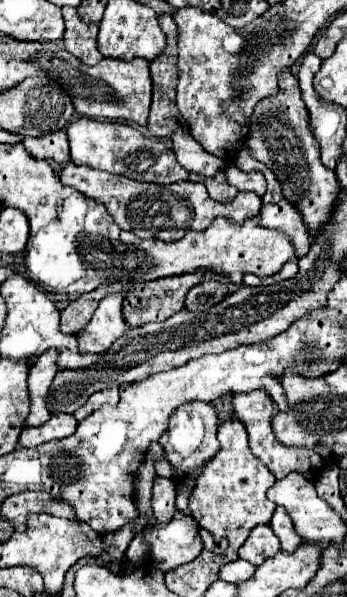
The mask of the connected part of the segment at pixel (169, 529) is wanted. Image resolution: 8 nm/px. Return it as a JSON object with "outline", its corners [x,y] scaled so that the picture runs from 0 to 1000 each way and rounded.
{"outline":[[[504,861],[493,874],[424,888],[418,905],[435,915],[435,945],[470,958],[562,938],[585,921],[568,874],[527,861]]]}

